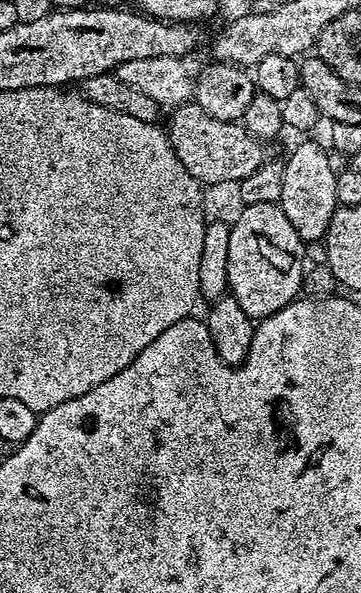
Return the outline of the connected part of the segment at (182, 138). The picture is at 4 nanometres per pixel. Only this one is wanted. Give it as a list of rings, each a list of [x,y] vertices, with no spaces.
[[[196,103],[176,106],[167,124],[167,136],[179,163],[202,186],[213,183],[242,181],[251,175],[267,159],[266,142],[252,137],[244,125],[232,119],[215,119],[203,111]]]

